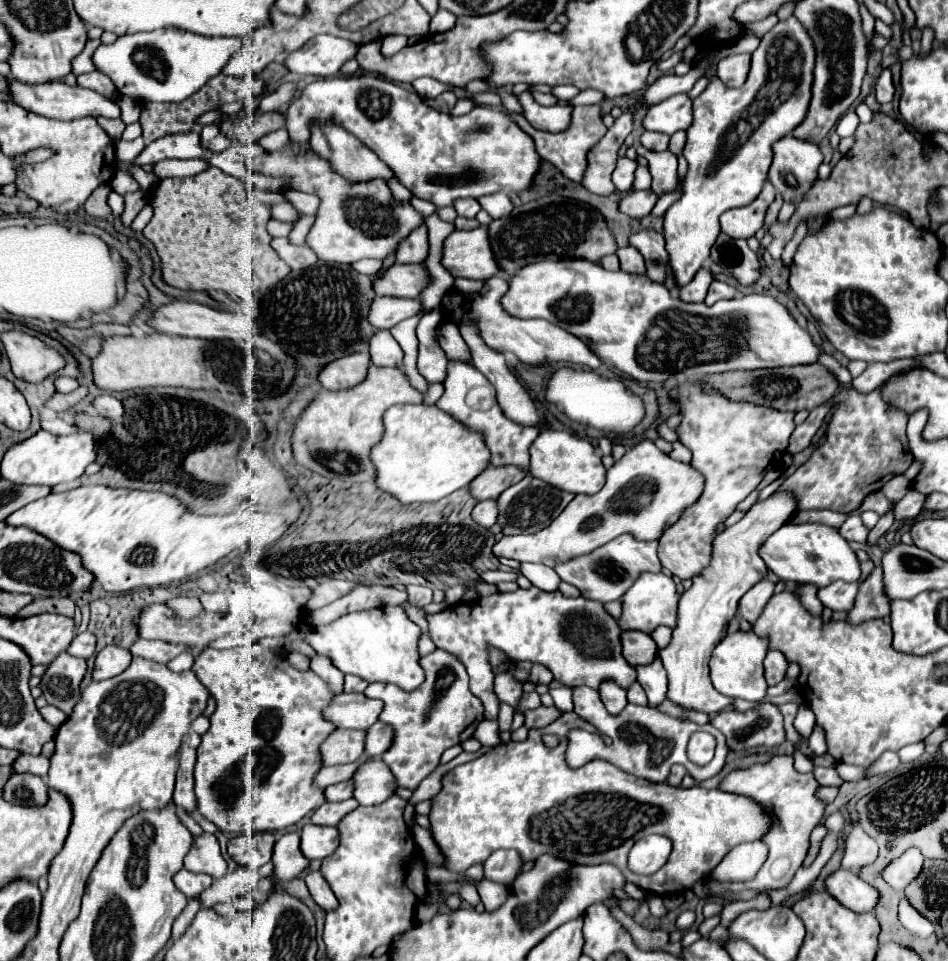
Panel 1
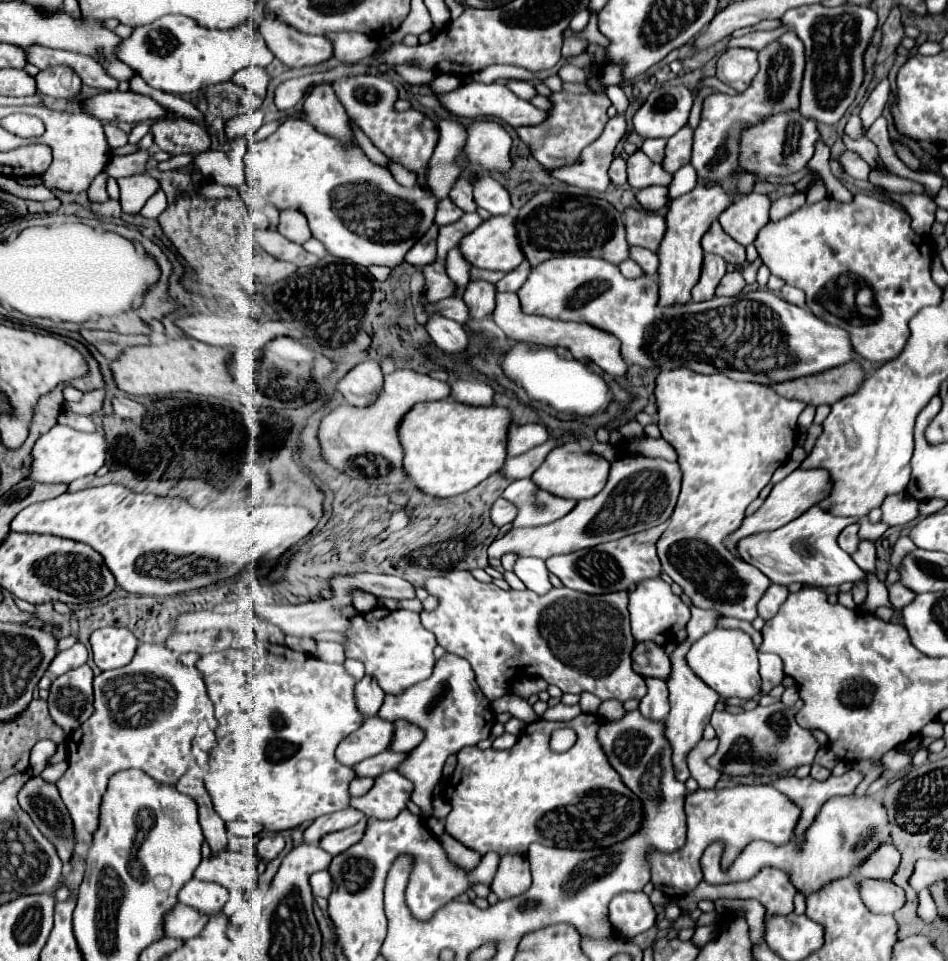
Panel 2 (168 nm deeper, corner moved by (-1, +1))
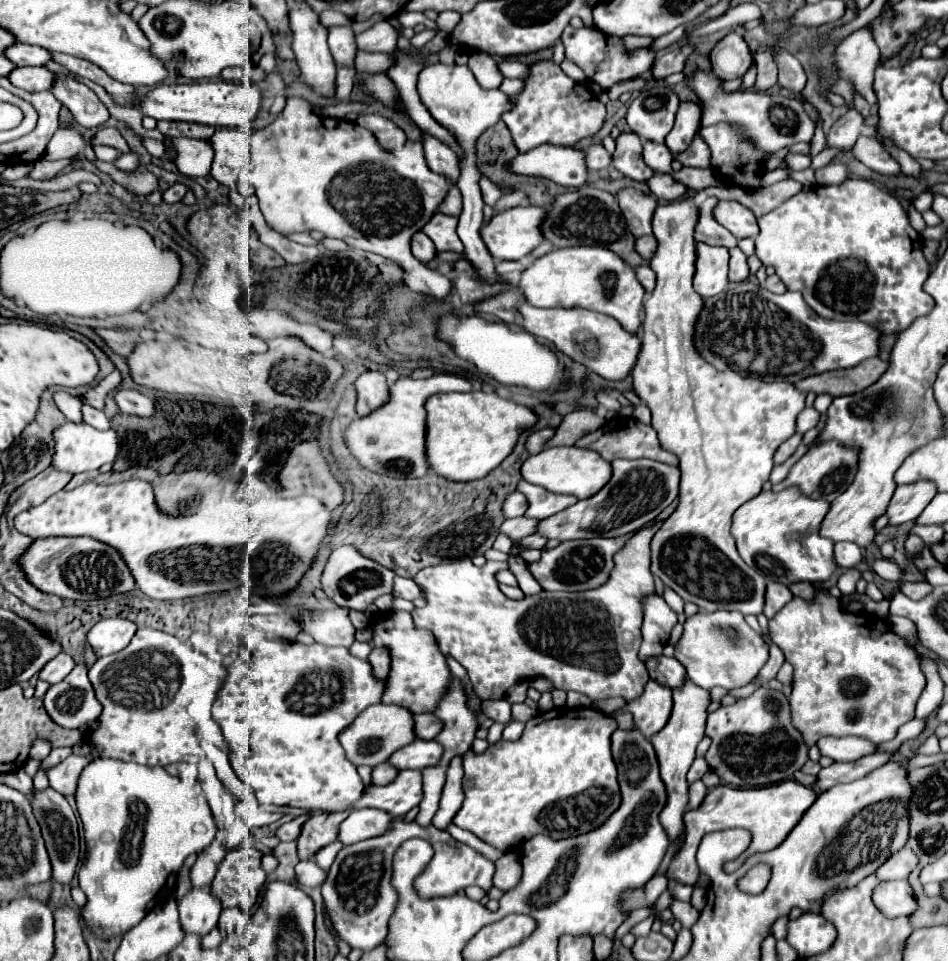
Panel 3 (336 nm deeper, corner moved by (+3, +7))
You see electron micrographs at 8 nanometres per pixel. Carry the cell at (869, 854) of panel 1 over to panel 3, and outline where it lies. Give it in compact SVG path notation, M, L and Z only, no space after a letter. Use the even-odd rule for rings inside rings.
M904 847L900 853L894 853L894 855L876 871L876 877L880 877L882 881L906 879L916 865L918 865L918 857L914 855L912 849Z

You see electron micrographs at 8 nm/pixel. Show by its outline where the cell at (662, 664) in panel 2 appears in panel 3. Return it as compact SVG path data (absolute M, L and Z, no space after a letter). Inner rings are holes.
M656 657L652 661L646 663L648 667L648 673L650 677L668 687L668 689L678 689L684 685L686 681L686 669L676 661L676 659L670 659L670 657Z

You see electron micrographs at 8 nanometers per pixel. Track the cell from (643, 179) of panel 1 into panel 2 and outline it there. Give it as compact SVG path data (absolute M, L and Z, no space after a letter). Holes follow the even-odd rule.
M642 151L630 155L628 163L628 183L632 189L642 189L650 185L668 185L672 175L668 175L658 163L650 161Z

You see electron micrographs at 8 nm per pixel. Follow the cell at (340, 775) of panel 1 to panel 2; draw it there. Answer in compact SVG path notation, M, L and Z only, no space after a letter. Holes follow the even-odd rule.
M384 751L384 753L378 753L374 757L368 757L356 765L352 765L352 771L356 777L376 777L384 771L390 771L390 769L396 769L396 765L404 759L406 755L396 755L392 751Z

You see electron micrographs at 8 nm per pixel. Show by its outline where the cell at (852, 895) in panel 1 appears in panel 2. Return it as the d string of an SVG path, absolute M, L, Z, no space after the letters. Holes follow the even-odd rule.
M862 879L860 897L872 913L892 913L904 905L904 891L882 879Z

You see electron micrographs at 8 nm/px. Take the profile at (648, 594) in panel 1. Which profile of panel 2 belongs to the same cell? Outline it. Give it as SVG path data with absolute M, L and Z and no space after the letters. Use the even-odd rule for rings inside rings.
M660 577L644 579L636 585L636 589L630 593L630 621L632 621L632 635L636 641L654 641L656 645L672 643L676 633L686 627L690 619L690 609L682 603L678 595L672 593L670 585L662 581Z

